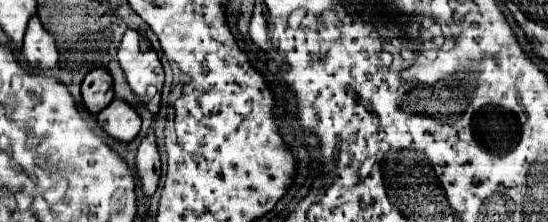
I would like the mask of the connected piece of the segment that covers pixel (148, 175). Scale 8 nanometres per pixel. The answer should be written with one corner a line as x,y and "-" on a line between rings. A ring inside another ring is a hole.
149,130
147,138
141,142
135,160
137,160
137,176
141,182
141,190
149,198
157,190
159,174
161,174
161,160
159,160
159,152
155,146
153,130

